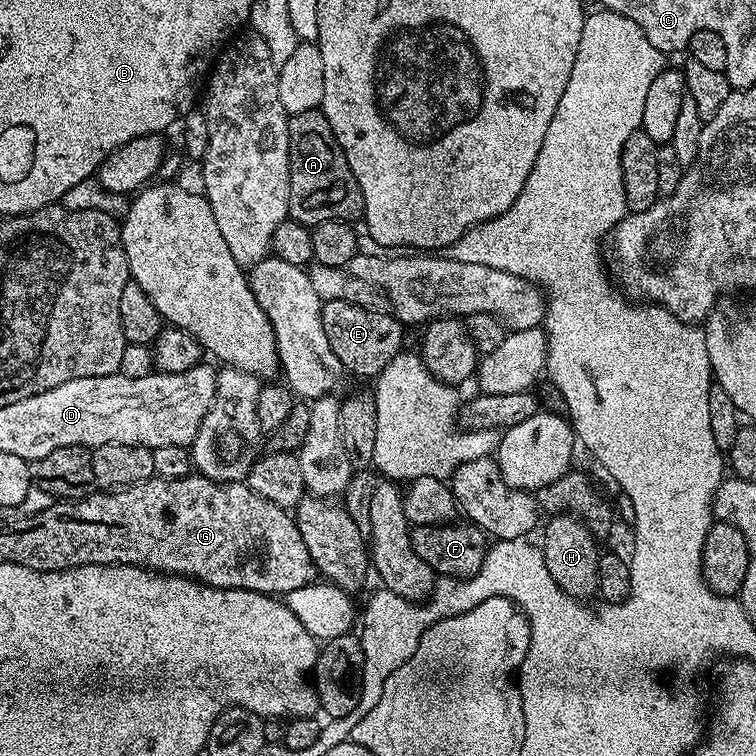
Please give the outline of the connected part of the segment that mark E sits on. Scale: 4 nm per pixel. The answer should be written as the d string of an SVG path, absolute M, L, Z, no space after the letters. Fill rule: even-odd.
M325 300L321 312L326 337L329 338L334 354L341 360L345 373L352 375L353 372L356 376L375 378L405 347L405 325L390 314L375 312L361 304L351 304L345 300Z

